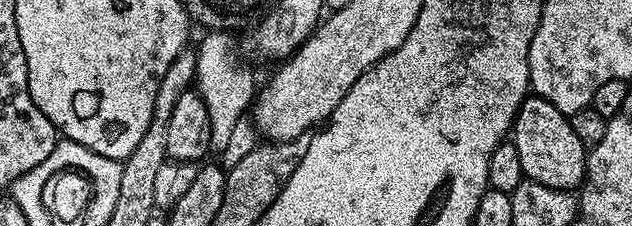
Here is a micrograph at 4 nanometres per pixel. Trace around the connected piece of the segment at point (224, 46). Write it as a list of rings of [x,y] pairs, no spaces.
[[[213,31],[201,41],[201,46],[196,46],[197,75],[195,88],[201,98],[207,103],[207,111],[211,115],[211,143],[210,150],[214,154],[221,153],[220,164],[226,170],[235,167],[247,151],[254,149],[259,144],[257,126],[252,120],[241,121],[241,116],[250,112],[255,101],[255,88],[253,89],[253,73],[237,61],[233,54],[233,45],[228,41],[226,34],[221,31]]]

